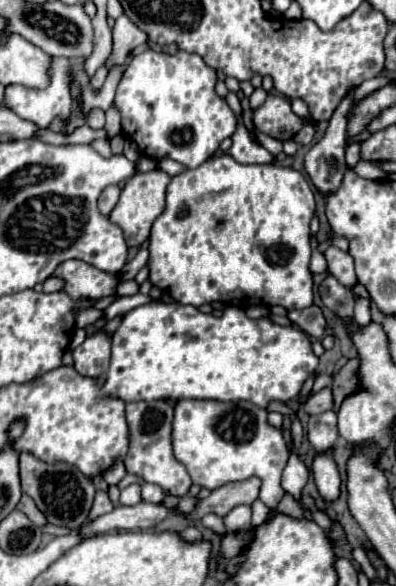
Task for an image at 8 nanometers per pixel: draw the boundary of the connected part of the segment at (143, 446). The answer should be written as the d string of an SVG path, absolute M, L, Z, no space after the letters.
M168 401L128 403L126 421L130 431L130 447L124 465L128 473L142 477L146 483L158 485L164 491L164 495L182 497L188 493L192 479L172 451L172 417L174 417L174 405Z

